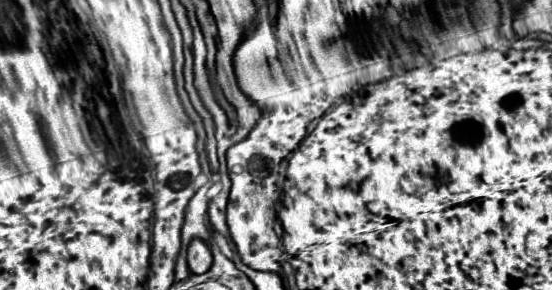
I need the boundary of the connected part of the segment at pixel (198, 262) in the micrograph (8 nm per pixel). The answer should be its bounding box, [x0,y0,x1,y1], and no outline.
[187,240,213,274]

